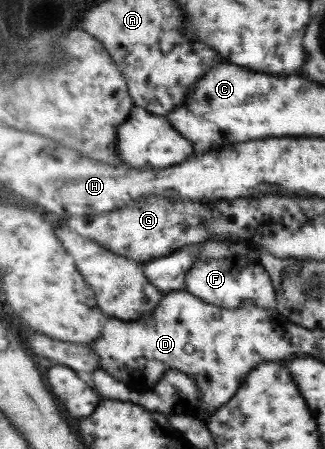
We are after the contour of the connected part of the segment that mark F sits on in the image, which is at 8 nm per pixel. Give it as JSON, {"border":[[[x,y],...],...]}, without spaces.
{"border":[[[199,256],[193,264],[193,268],[187,272],[186,289],[204,302],[219,308],[233,309],[243,306],[247,302],[272,310],[277,310],[279,307],[276,287],[273,287],[269,271],[255,261]]]}

